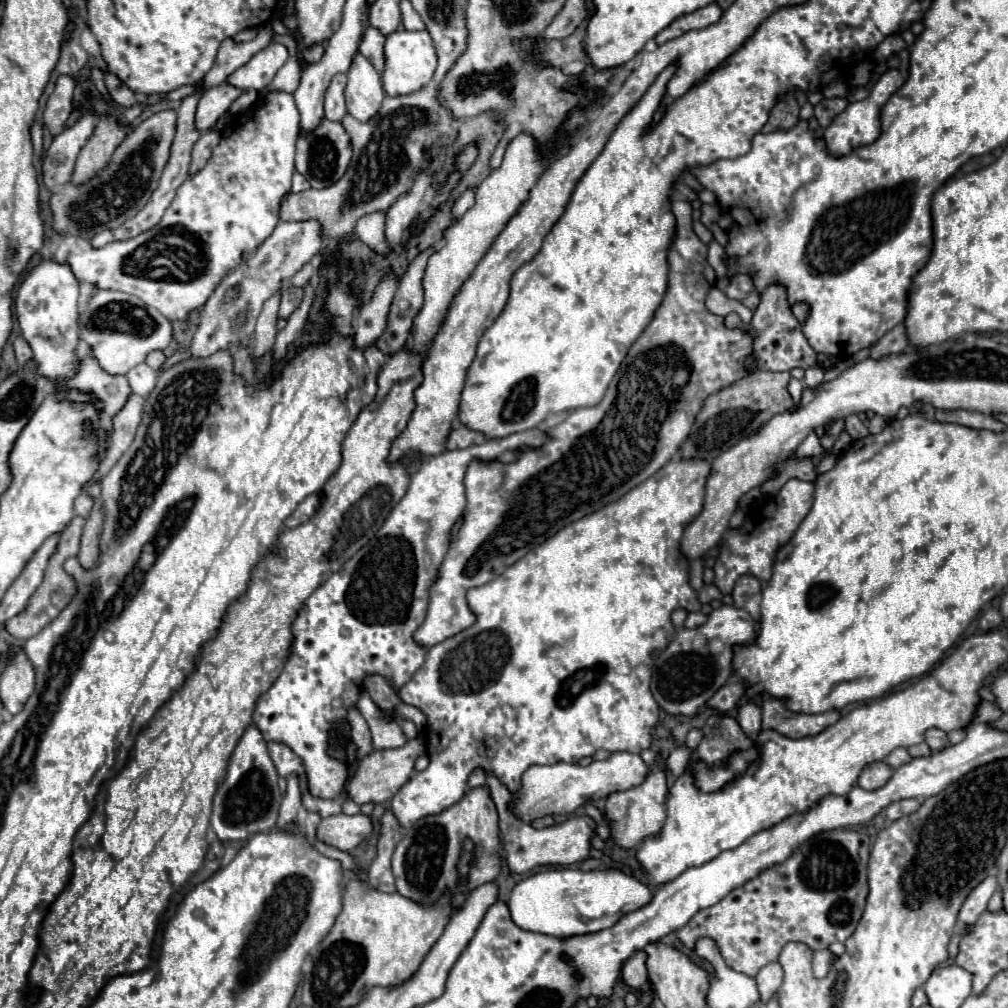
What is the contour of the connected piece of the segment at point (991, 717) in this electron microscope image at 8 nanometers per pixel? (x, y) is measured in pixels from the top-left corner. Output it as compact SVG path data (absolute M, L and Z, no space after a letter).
M980 701L978 709L976 709L976 717L974 717L974 721L978 721L978 723L990 723L990 721L996 721L1000 715L1002 715L1002 711L1000 711L994 703Z

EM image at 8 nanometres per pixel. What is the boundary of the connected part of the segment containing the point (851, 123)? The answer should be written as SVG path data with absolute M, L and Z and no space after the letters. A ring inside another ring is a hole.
M888 69L888 71L876 81L876 85L872 87L870 95L868 95L864 101L854 101L854 103L850 103L840 115L836 115L834 121L832 121L832 123L826 127L826 131L824 131L824 141L826 141L826 145L828 145L828 151L830 151L832 155L846 155L846 153L850 153L854 147L872 143L872 141L878 137L878 133L880 133L880 109L882 109L882 105L888 101L888 97L890 97L892 93L896 93L896 91L902 87L902 83L904 83L904 77L900 75L900 71L898 71L898 69Z

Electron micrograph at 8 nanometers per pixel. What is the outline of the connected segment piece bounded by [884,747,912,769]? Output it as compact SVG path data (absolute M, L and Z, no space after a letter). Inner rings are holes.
M900 747L900 749L894 749L894 751L892 751L884 761L886 761L892 769L898 769L900 765L904 765L904 763L906 763L906 761L910 761L910 759L912 759L912 757L908 755L908 751Z

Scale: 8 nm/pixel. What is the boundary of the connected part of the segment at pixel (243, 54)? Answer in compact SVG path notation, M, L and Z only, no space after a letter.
M267 24L260 27L258 37L252 41L244 41L244 43L236 43L234 39L222 41L212 69L204 75L204 89L210 89L214 85L224 83L230 73L234 73L238 67L246 65L248 59L254 57L254 53L258 53L260 49L264 49L268 43L271 43L272 36L272 27Z

